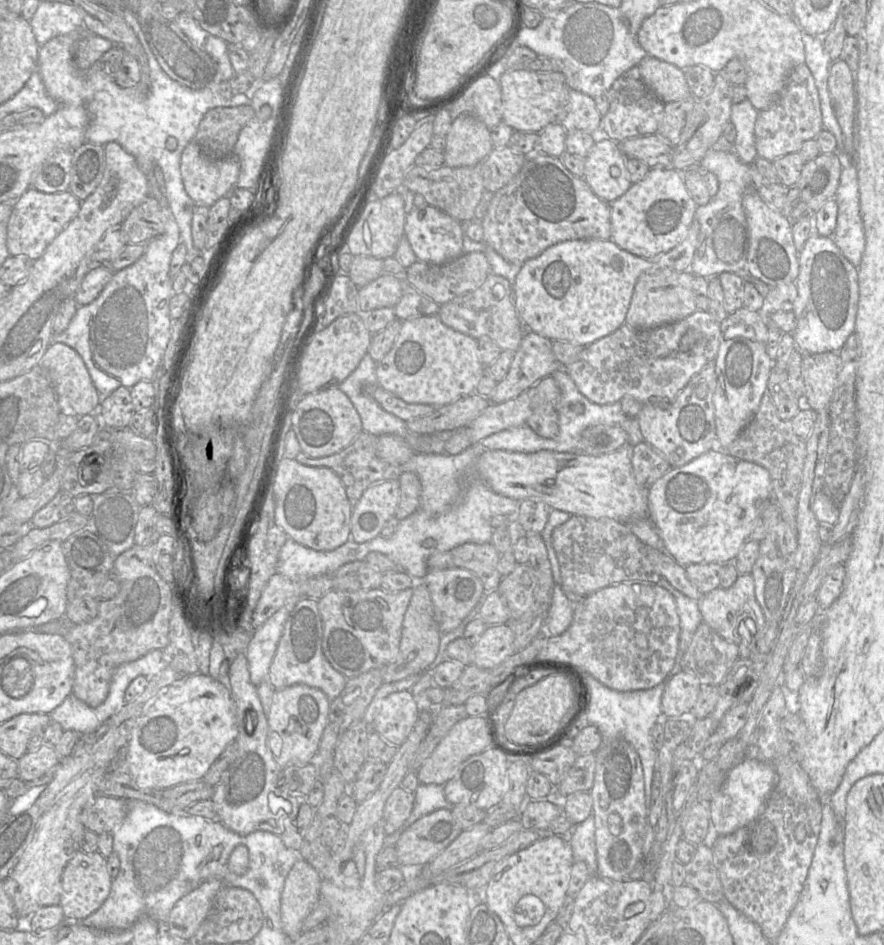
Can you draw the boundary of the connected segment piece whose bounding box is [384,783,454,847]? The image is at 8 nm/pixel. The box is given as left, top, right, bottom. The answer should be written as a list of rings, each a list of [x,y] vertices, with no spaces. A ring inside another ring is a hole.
[[[420,783],[414,791],[414,796],[414,805],[409,817],[393,834],[385,835],[384,846],[394,847],[400,835],[419,818],[437,809],[452,810],[454,806],[447,801],[444,795],[443,785]]]

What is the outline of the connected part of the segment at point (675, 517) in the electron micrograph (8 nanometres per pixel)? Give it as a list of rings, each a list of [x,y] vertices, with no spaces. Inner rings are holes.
[[[709,450],[683,466],[671,468],[648,489],[649,520],[661,537],[666,551],[682,566],[692,563],[734,562],[748,540],[761,511],[773,498],[766,468],[735,458],[727,450]]]

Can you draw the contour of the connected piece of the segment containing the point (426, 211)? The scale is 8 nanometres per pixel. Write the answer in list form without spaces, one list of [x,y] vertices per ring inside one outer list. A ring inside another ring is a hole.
[[[413,205],[412,210],[406,214],[404,235],[417,259],[424,263],[443,264],[464,254],[461,222],[434,206]]]

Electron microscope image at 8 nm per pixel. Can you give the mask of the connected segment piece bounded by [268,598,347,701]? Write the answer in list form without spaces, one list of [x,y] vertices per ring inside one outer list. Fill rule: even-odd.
[[[301,599],[290,612],[271,663],[268,679],[275,690],[294,684],[305,684],[322,690],[329,700],[336,698],[347,678],[332,667],[322,650],[323,622],[318,600]]]

